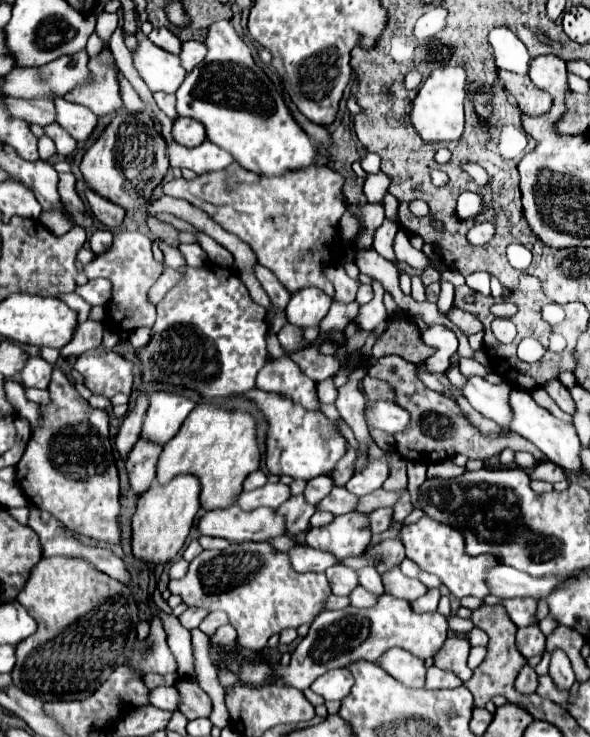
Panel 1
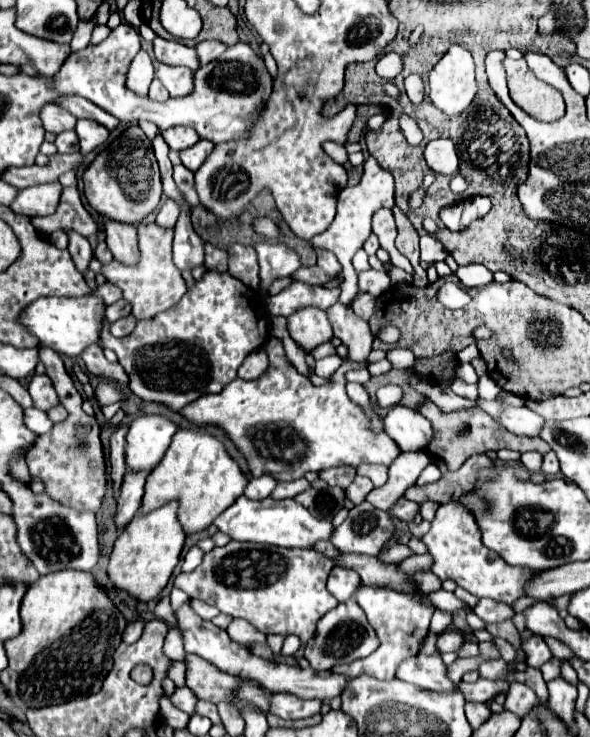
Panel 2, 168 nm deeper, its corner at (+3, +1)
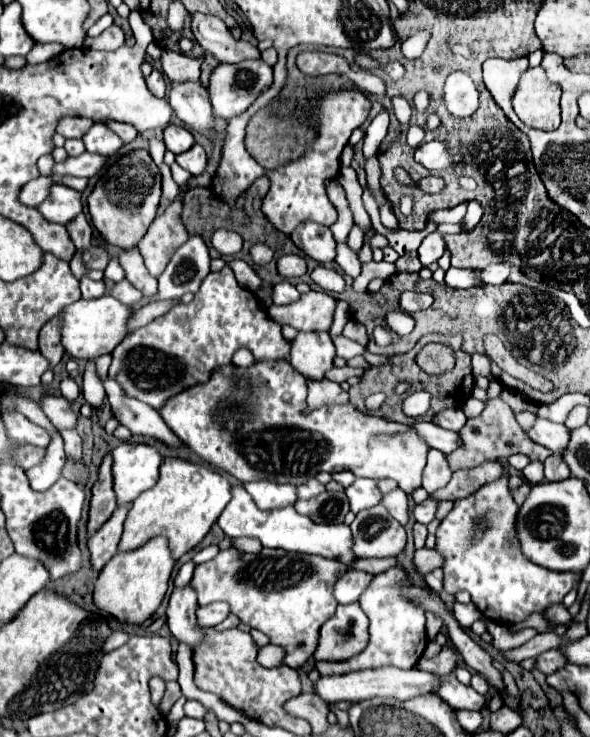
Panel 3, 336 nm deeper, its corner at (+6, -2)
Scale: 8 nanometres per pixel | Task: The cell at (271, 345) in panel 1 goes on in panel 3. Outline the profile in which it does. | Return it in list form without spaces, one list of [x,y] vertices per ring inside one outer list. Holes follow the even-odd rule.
[[[344,366],[344,368],[330,368],[324,376],[328,380],[334,380],[334,382],[344,382],[348,380],[350,376],[362,376],[364,370],[362,368],[350,368],[350,366]]]

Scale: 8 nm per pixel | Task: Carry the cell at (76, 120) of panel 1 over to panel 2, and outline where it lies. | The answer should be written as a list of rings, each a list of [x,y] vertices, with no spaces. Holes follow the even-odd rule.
[[[79,119],[75,131],[79,135],[83,153],[91,153],[99,145],[103,145],[107,141],[107,137],[109,137],[109,131],[103,125],[99,125],[95,121],[87,121],[87,119]]]

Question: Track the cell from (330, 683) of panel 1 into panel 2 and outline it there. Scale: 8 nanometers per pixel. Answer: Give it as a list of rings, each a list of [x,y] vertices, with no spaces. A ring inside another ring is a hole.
[[[361,587],[355,593],[355,601],[361,605],[369,623],[373,625],[373,629],[379,637],[379,647],[365,659],[359,659],[351,665],[337,665],[333,669],[333,673],[341,673],[349,679],[363,675],[363,673],[367,673],[371,677],[379,677],[379,679],[393,679],[399,663],[405,661],[407,657],[415,657],[419,653],[423,635],[427,635],[427,631],[429,631],[429,621],[431,621],[433,609],[421,605],[415,597],[405,597],[397,591],[381,589],[381,587]]]

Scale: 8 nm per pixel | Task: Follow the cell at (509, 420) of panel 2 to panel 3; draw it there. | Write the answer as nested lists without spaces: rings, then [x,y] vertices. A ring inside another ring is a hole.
[[[536,418],[534,426],[524,432],[532,442],[550,448],[554,454],[560,454],[564,450],[564,444],[568,442],[568,428],[548,418]]]

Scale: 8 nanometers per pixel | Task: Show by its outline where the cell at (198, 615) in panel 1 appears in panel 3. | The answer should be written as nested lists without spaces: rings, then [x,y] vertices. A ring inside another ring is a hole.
[[[214,602],[214,604],[208,604],[208,606],[202,606],[202,608],[198,608],[198,624],[202,626],[202,628],[210,628],[210,626],[216,626],[216,624],[220,624],[222,620],[226,620],[226,616],[228,616],[228,604],[224,604],[224,602]]]

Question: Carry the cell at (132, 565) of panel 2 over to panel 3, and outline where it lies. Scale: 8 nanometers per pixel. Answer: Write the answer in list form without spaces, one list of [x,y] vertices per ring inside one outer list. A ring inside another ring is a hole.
[[[154,536],[144,546],[130,550],[130,552],[118,552],[110,558],[110,562],[102,568],[96,588],[94,588],[94,600],[100,608],[116,616],[120,622],[128,624],[142,624],[148,620],[156,608],[160,606],[166,590],[168,580],[174,568],[174,558],[168,548],[166,536]]]

